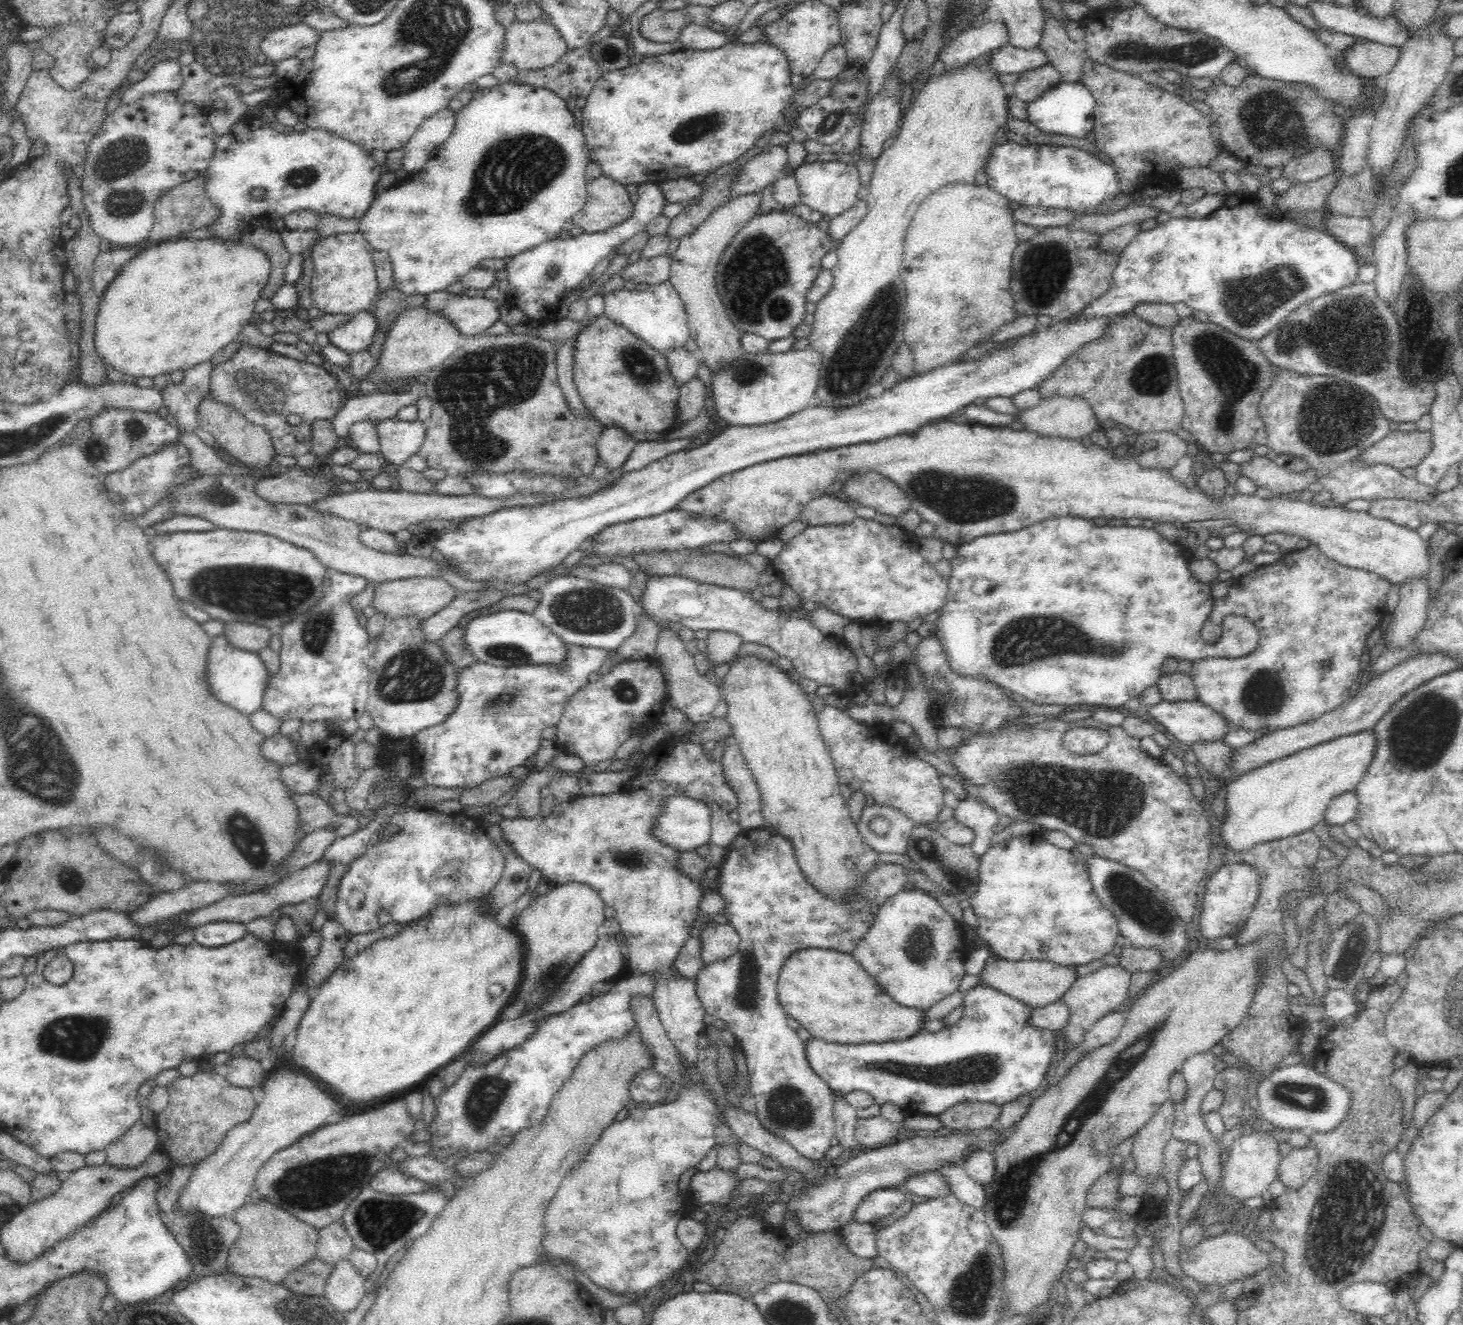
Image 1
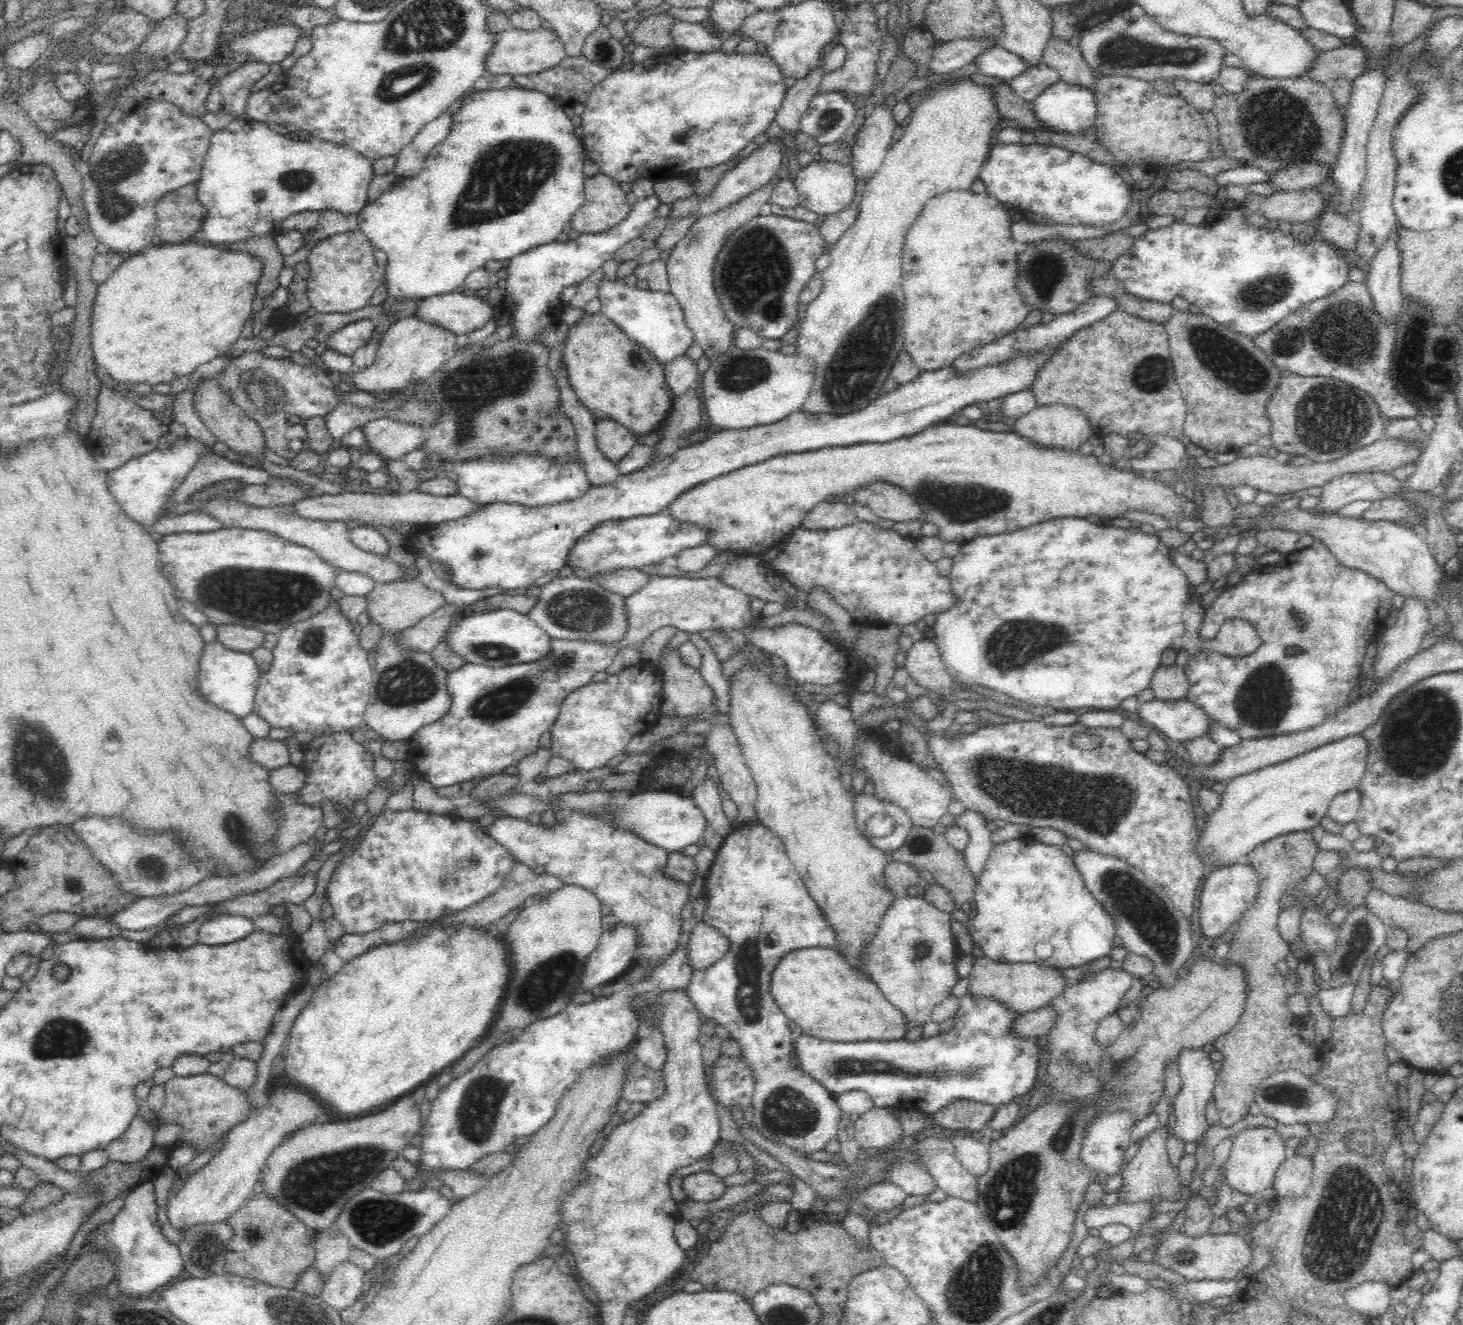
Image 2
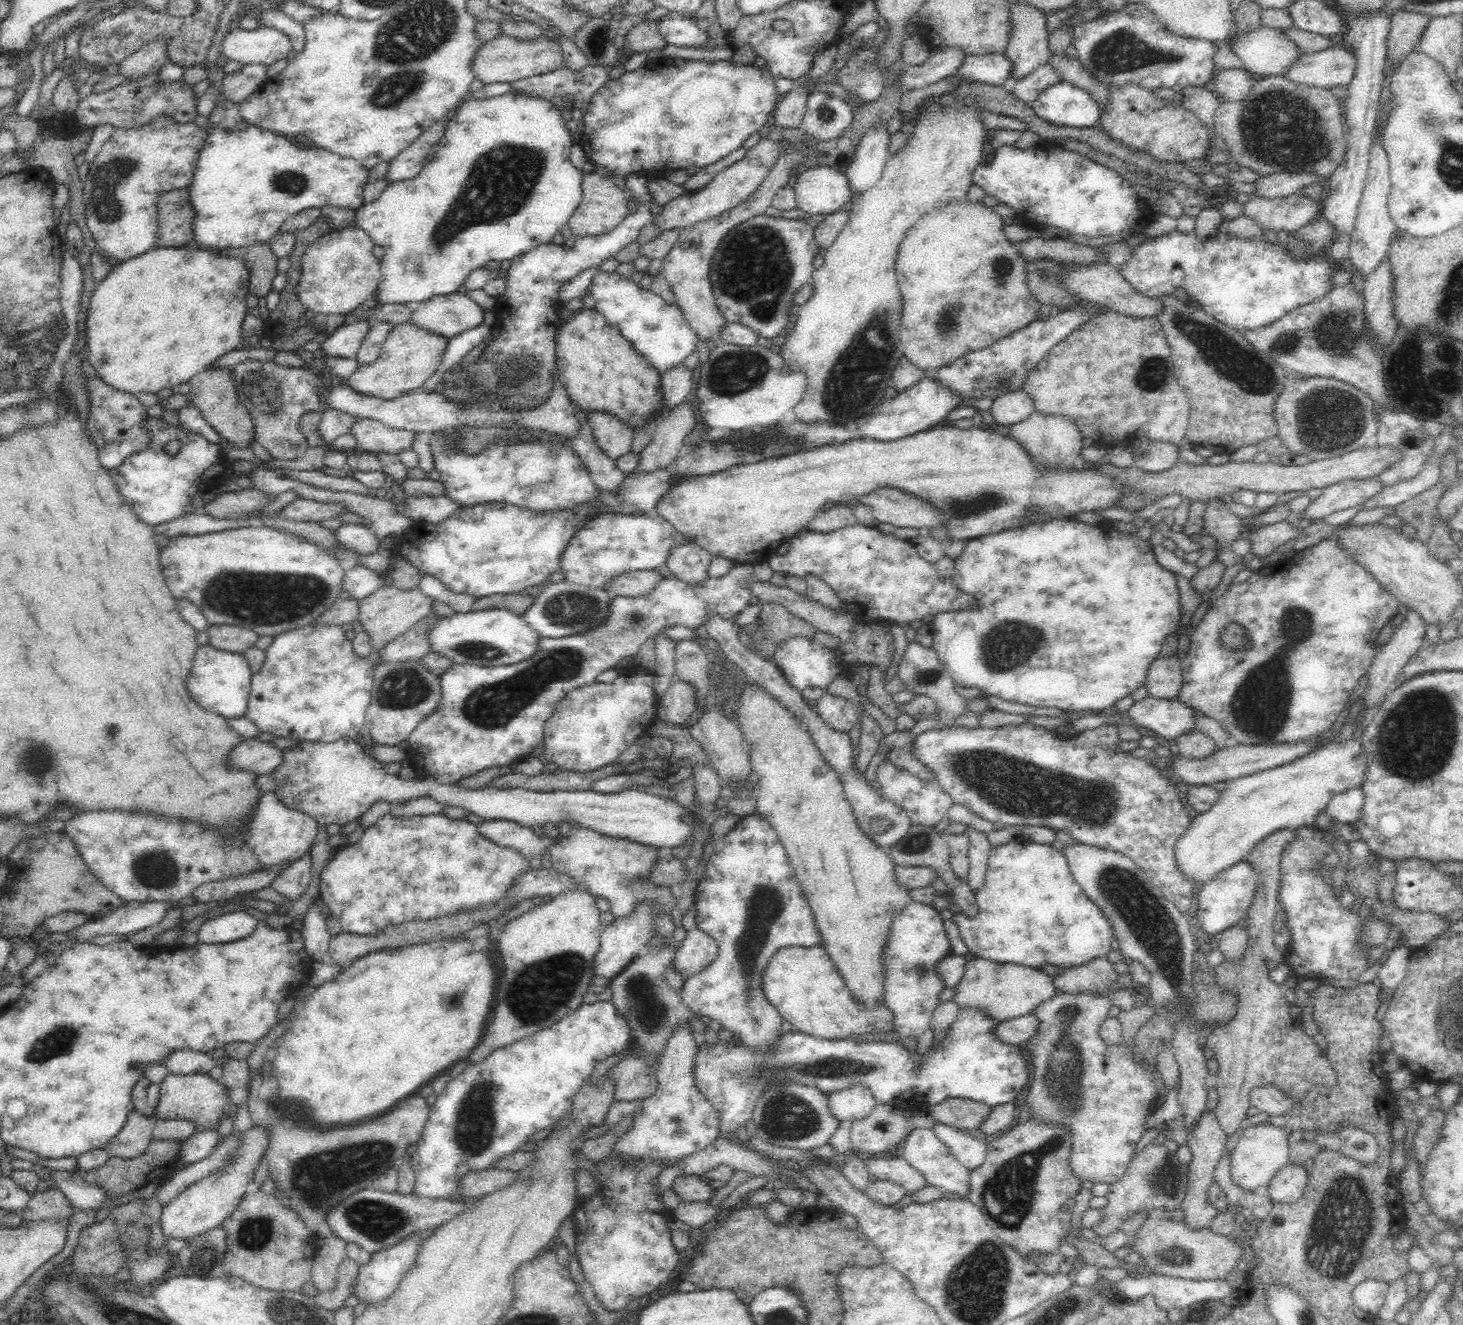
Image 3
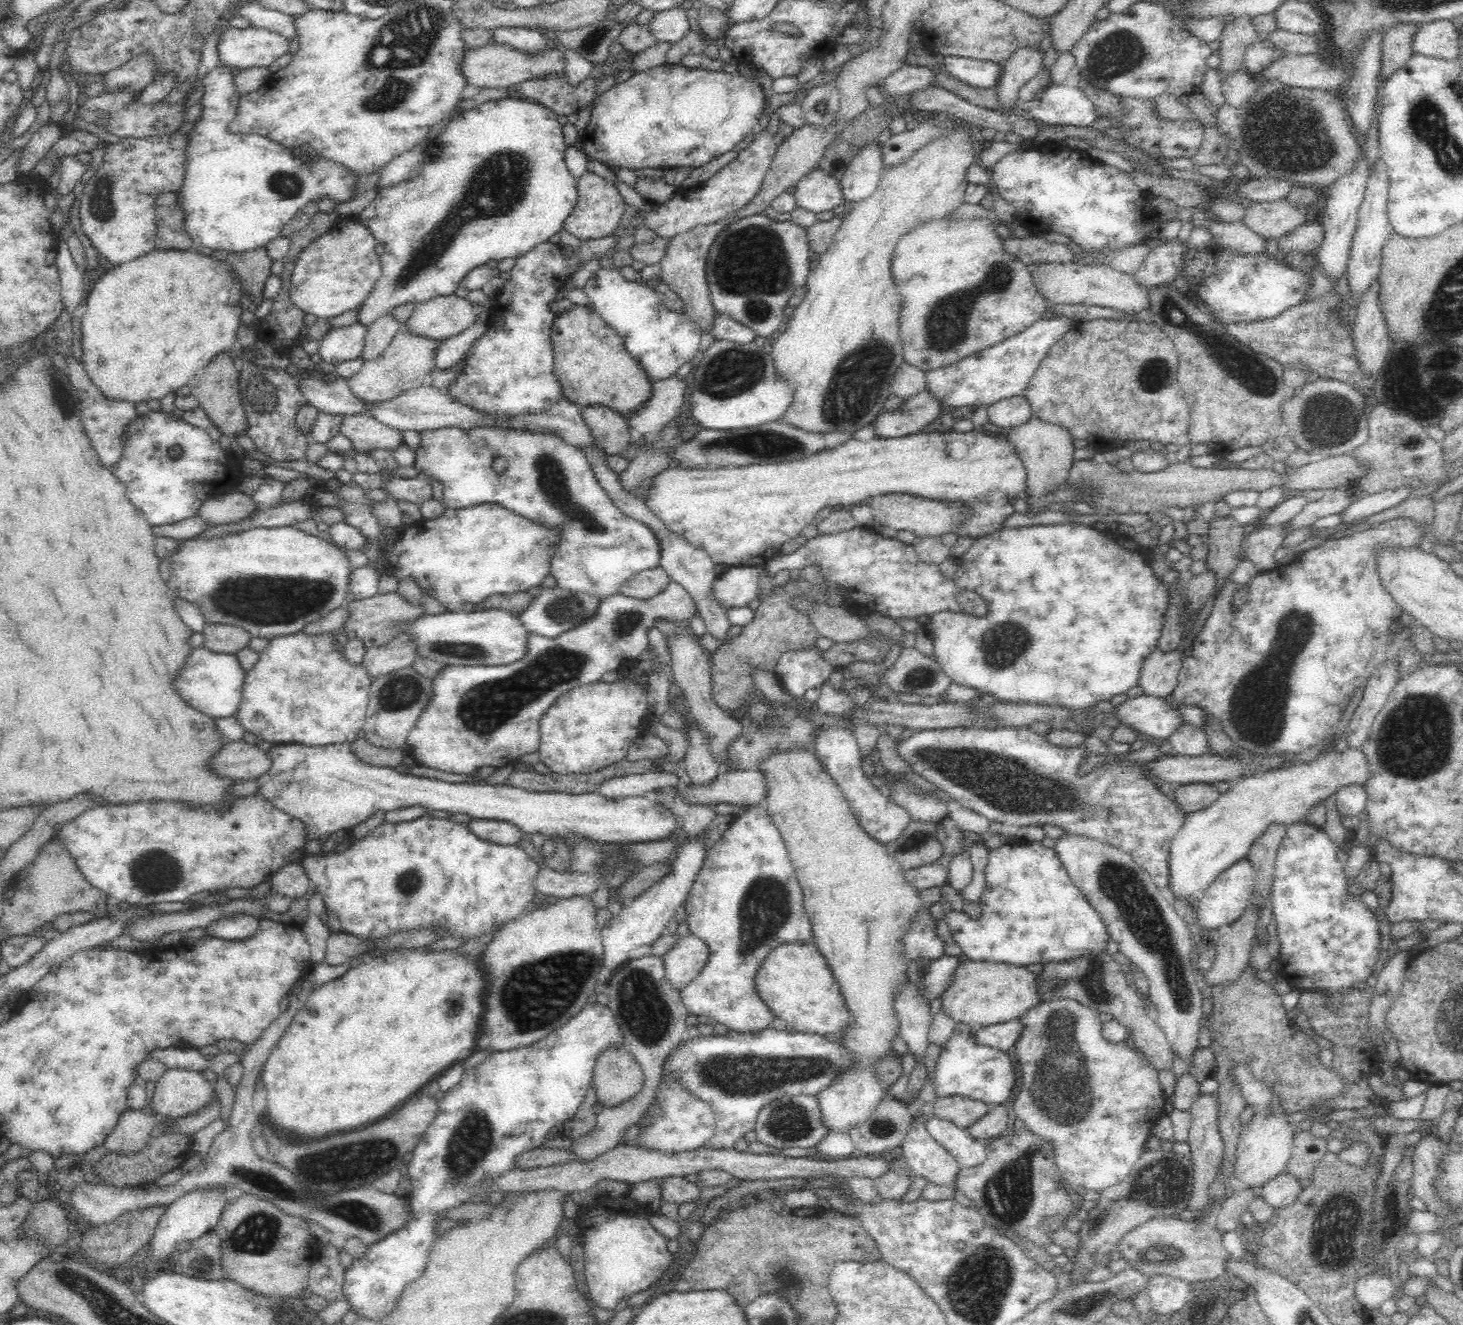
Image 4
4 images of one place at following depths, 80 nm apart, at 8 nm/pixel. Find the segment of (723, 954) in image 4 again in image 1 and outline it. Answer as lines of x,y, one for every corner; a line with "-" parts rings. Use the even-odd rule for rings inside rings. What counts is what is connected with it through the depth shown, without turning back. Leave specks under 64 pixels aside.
763,829
744,830
742,834
736,836
736,840
728,846
727,851
724,862
722,862
722,866
720,866
719,869
720,886
718,886
717,892
722,899
726,901
726,912
720,916
715,915
715,917
721,922
731,924
739,932
739,945
734,951
734,954
729,958
712,962
711,964
706,965
703,970
700,970
700,973
695,977
695,985
697,986
696,994
699,1001
702,1003
703,1008
706,1009
705,1013
709,1014
714,1019
724,1020
727,1028
736,1035
737,1046
743,1052
747,1062
750,1080
749,1091
752,1093
754,1101
756,1101
756,1109
758,1111
755,1115
758,1117
760,1124
768,1130
768,1132
789,1142
803,1157
816,1161
818,1164
829,1164
828,1161
824,1159
824,1153
831,1147
830,1140
835,1136
833,1090
811,1069
810,1063
805,1055
805,1043
798,1037
796,1031
786,1023
787,1014
784,1012
784,1009
778,1000
777,993
777,982
780,976
780,970
782,970
782,966
785,966
786,960
792,956
791,954
794,954
794,952
799,950
804,950
805,948
825,948
826,950
835,950
841,953
852,953
855,950
857,943
863,938
870,926
872,926
874,917
884,902
892,896
899,895
903,892
903,887
909,883
908,874
906,874
905,868
900,864
880,862
870,875
867,875
866,878
862,878
862,880
858,882
859,886
850,899
844,899
844,897
830,899
830,897
824,897
822,893
818,893
818,891
807,882
807,878
804,877
804,873
802,873
800,867
798,867
798,861
796,861
796,857
794,857
792,845
779,835
771,834

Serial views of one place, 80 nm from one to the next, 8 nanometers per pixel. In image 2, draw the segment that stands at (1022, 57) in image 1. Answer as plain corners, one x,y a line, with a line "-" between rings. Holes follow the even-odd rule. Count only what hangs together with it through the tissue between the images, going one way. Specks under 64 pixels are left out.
1000,45
985,50
975,59
974,64
980,74
1000,78
1000,80
1006,80
1008,83
1030,68
1025,60
1019,57
1019,54
1014,54

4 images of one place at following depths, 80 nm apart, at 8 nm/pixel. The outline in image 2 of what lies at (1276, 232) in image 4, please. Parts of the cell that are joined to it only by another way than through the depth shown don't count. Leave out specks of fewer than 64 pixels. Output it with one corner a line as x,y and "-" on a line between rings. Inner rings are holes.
1310,188
1276,192
1269,196
1250,192
1240,204
1244,210
1262,212
1267,220
1274,222
1308,222
1327,209
1327,196

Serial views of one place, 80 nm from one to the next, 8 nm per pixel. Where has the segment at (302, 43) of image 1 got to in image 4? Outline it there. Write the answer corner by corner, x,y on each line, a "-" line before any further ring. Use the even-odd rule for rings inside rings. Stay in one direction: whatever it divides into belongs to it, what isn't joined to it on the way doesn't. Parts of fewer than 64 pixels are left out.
228,28
219,36
218,64
229,68
268,67
288,52
289,39
265,28

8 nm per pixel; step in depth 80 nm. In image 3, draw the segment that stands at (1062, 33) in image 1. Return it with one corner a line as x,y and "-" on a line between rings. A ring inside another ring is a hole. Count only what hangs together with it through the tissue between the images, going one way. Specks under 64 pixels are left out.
1063,53
1049,55
1048,62
1057,70
1061,80
1071,82
1085,90
1099,105
1110,102
1108,87
1088,72
1078,59
1068,59

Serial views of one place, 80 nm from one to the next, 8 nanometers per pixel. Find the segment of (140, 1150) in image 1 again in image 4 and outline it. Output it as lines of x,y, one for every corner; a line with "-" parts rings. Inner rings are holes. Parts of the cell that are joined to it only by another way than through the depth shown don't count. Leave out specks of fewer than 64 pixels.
127,1109
105,1138
107,1151
118,1155
138,1152
150,1138
158,1116
147,1110

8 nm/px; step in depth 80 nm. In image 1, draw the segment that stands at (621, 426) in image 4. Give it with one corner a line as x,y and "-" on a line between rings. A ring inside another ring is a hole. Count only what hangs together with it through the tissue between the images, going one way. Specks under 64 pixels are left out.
605,426
597,442
599,458
611,471
619,469
630,452
634,450
636,443
634,437
631,437
622,428

